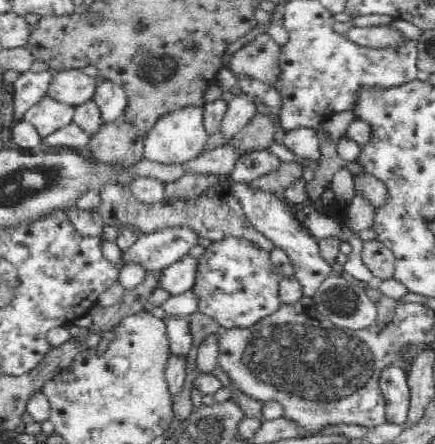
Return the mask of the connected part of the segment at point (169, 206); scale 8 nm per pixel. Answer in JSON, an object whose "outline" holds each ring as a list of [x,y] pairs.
{"outline":[[[121,183],[115,185],[105,185],[99,189],[100,213],[104,219],[105,226],[121,227],[129,224],[137,227],[143,234],[153,233],[165,227],[188,227],[192,229],[198,237],[212,240],[213,242],[235,236],[252,240],[253,245],[271,251],[275,249],[273,241],[259,232],[244,214],[242,205],[231,192],[231,184],[223,185],[217,183],[213,187],[207,187],[205,192],[199,197],[189,199],[174,199],[174,201],[164,201],[161,204],[146,204],[139,201],[131,191],[129,184]]]}

